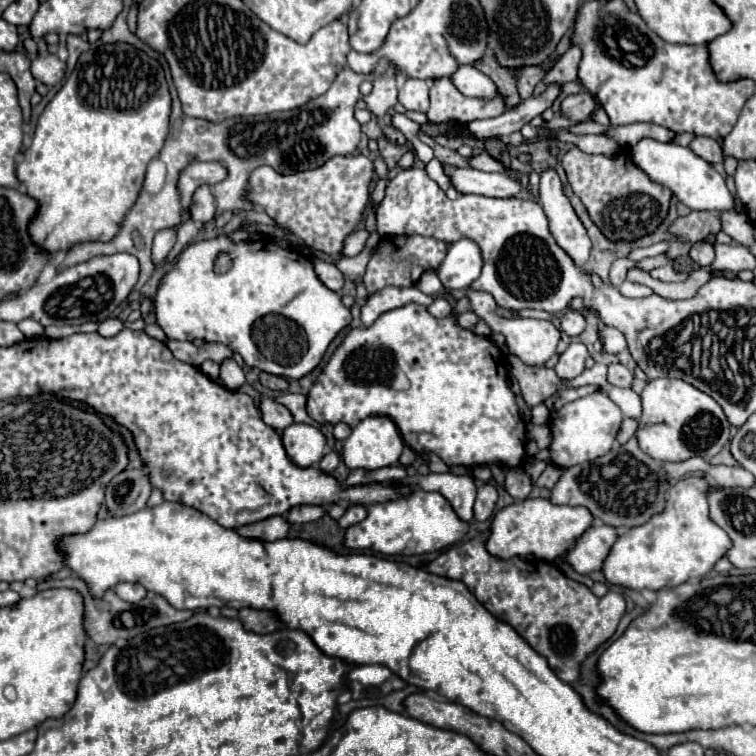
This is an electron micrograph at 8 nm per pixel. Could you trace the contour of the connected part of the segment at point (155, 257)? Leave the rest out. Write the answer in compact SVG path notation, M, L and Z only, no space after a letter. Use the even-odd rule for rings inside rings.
M164 229L154 237L154 245L152 245L152 261L154 261L154 265L160 265L168 257L170 249L174 247L174 241L176 241L174 229Z

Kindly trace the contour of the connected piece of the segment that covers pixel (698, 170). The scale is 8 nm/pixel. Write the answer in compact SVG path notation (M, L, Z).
M642 139L632 147L632 157L634 163L642 171L646 171L654 183L666 185L678 197L678 201L682 201L692 211L738 211L724 177L702 157L690 153L688 147L674 143L658 143L654 139Z

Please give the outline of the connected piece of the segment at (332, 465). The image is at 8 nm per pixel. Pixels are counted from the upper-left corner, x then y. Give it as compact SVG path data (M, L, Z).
M330 451L322 457L322 461L318 463L318 469L324 471L324 473L332 473L338 467L338 463L340 463L340 457L334 451Z

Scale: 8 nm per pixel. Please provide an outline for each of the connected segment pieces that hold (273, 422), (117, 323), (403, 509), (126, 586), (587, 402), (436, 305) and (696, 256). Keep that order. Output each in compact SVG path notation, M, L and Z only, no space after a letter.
M262 395L262 399L260 399L260 411L262 411L264 423L270 425L270 427L274 427L274 429L282 431L282 429L286 429L288 425L294 423L290 411L284 405L280 405L274 399L270 399L270 397Z
M106 319L106 321L102 321L102 323L98 325L98 333L100 333L102 337L114 337L114 335L118 335L122 329L124 329L124 323L122 323L120 319Z
M414 489L410 495L368 505L364 521L346 529L344 545L348 549L370 549L382 555L422 555L450 547L468 533L468 523L462 521L452 505L440 495Z
M122 583L122 585L116 585L114 591L128 603L138 603L140 599L146 597L146 589L142 585L136 585L136 583Z
M596 391L582 399L566 403L564 407L560 407L556 413L552 411L550 415L552 463L558 465L560 469L566 469L566 467L572 467L584 461L594 461L596 457L606 455L616 441L620 425L622 425L620 407L602 391Z
M438 297L430 307L428 307L428 313L434 315L434 317L448 317L452 313L452 307L450 303L444 299L444 297Z
M706 241L694 243L690 249L690 257L700 265L700 267L710 267L714 261L714 247Z

